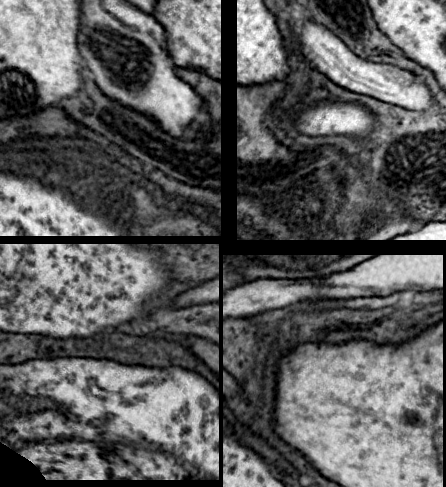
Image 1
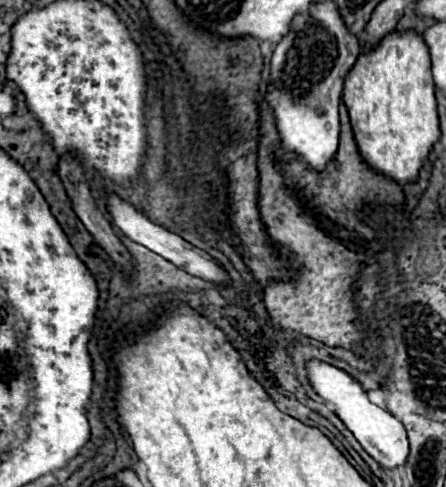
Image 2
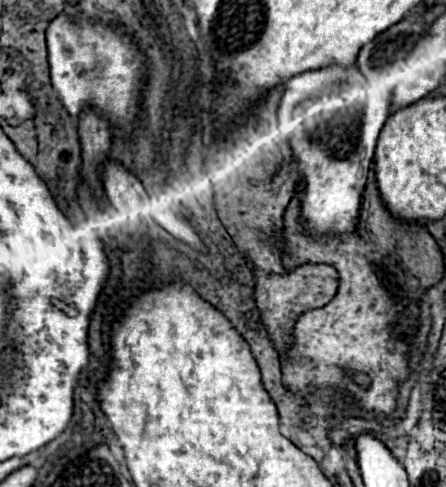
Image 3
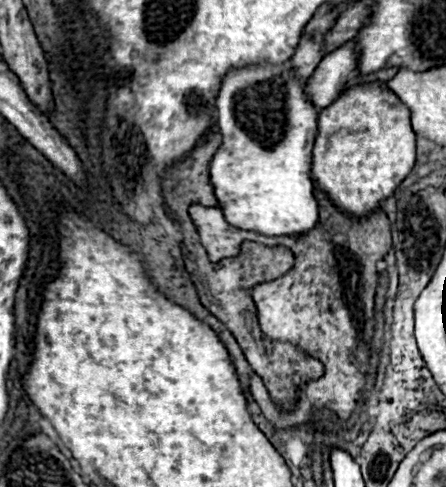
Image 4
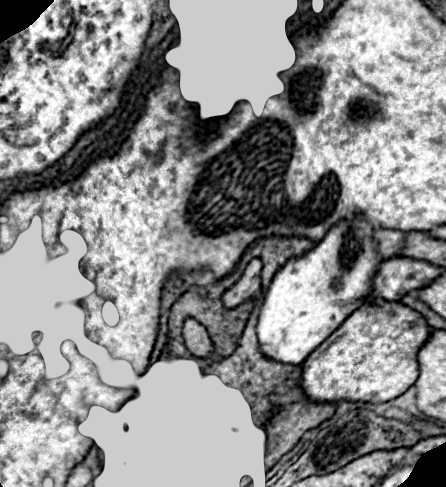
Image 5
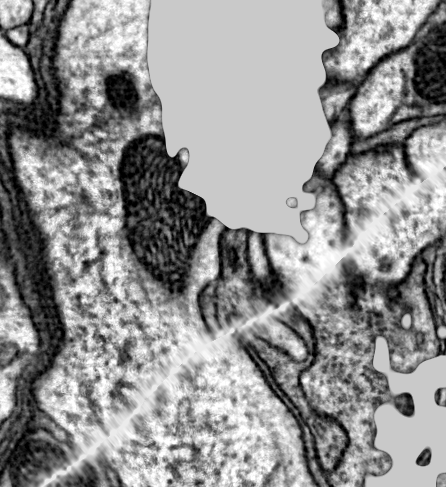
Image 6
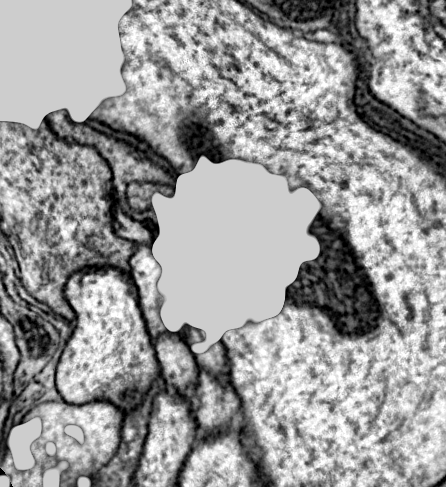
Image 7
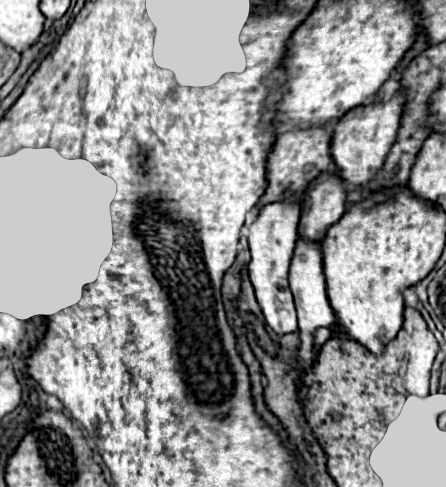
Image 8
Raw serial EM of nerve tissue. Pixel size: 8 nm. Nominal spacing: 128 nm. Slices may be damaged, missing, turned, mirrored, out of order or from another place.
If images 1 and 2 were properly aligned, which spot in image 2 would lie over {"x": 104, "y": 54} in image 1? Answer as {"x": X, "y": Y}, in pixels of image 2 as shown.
{"x": 306, "y": 16}

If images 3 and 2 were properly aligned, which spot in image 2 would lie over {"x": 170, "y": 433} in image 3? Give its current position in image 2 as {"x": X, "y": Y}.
{"x": 181, "y": 433}

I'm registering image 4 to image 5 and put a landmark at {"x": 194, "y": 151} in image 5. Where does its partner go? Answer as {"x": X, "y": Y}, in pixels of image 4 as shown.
{"x": 83, "y": 189}

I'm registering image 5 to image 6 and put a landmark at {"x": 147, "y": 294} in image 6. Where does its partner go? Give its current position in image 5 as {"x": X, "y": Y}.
{"x": 147, "y": 229}

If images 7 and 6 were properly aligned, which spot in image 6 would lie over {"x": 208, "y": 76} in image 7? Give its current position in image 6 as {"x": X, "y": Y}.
{"x": 186, "y": 429}

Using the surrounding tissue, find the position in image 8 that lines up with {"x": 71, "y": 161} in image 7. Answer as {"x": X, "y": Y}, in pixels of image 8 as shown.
{"x": 331, "y": 420}

